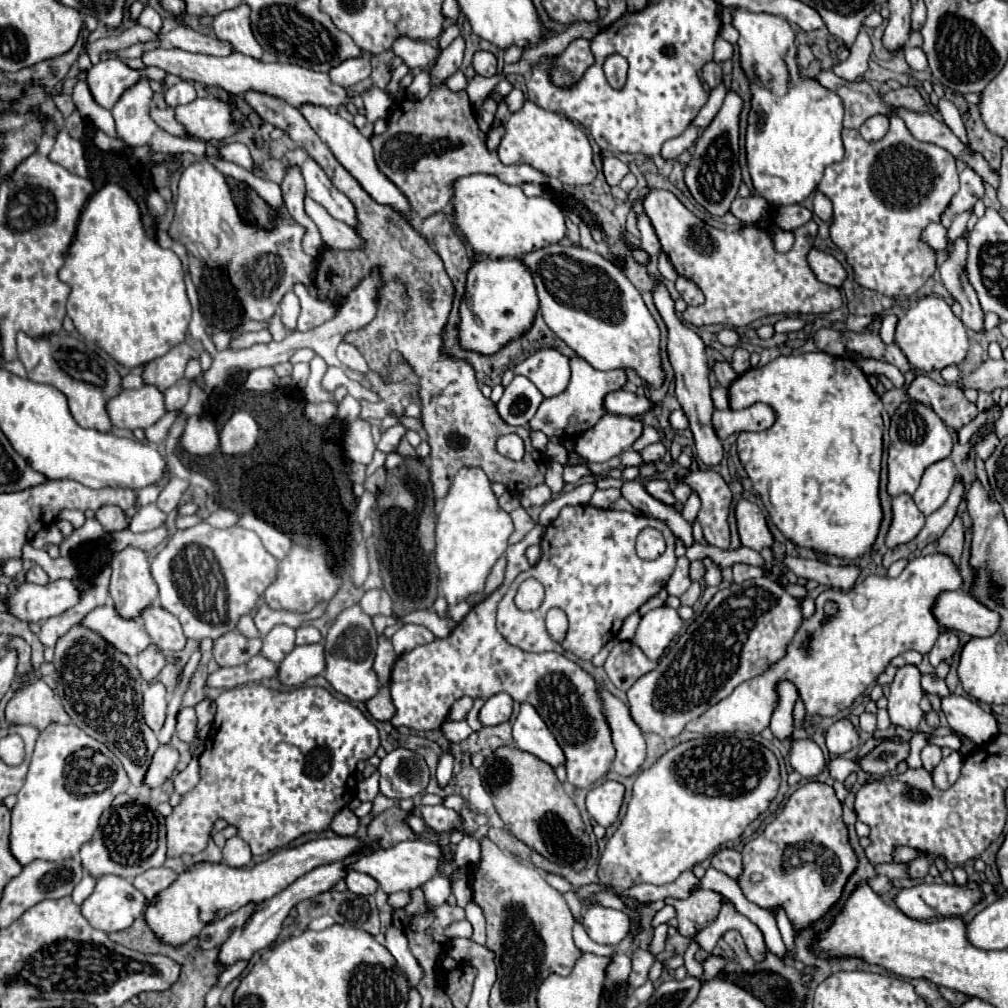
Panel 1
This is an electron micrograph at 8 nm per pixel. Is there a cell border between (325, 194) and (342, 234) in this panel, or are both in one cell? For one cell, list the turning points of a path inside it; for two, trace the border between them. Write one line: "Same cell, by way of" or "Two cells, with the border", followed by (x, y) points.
Two cells, with the border (306, 194), (319, 203), (319, 205), (325, 207), (335, 219), (355, 228)

